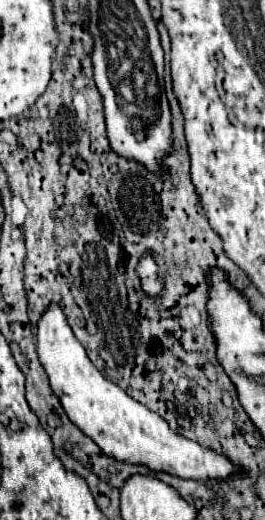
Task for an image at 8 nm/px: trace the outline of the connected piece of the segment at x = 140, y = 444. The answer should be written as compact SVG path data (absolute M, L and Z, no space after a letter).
M50 305L38 321L36 339L40 363L48 373L50 387L60 399L68 419L84 435L88 435L104 451L104 455L130 465L146 465L150 471L164 471L196 481L226 479L228 475L238 473L238 467L234 467L234 463L230 463L224 455L176 435L160 415L152 413L148 407L128 397L118 385L104 379L104 375L90 363L84 347L74 337L58 305Z

